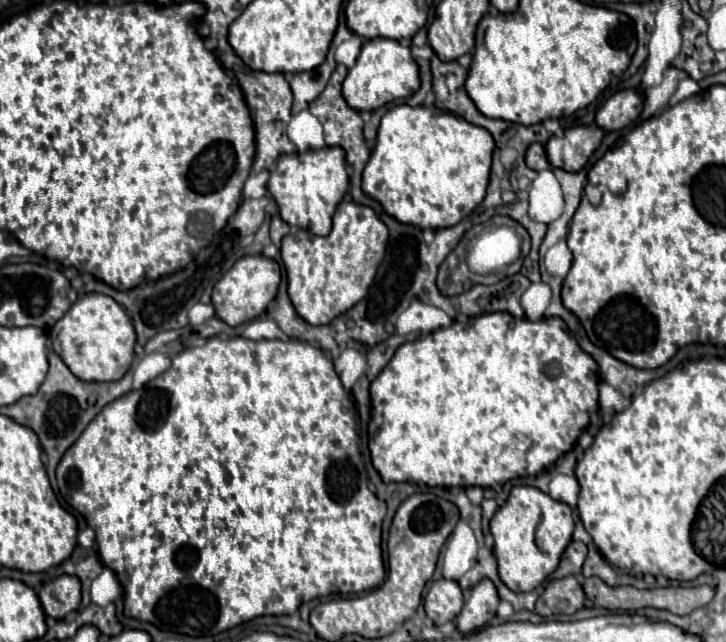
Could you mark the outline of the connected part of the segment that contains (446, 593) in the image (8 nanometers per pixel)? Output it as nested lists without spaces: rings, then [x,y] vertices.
[[[450,579],[434,581],[426,593],[426,599],[424,599],[426,615],[436,625],[444,625],[446,621],[456,619],[462,605],[464,605],[462,589],[456,581],[450,581]]]

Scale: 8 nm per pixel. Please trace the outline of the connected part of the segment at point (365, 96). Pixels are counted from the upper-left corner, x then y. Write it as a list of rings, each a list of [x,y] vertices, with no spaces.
[[[370,39],[364,43],[362,53],[356,59],[356,65],[348,71],[344,79],[344,99],[356,111],[374,111],[386,103],[392,103],[402,97],[410,97],[420,87],[420,73],[418,63],[412,57],[408,45],[402,45],[394,39]]]

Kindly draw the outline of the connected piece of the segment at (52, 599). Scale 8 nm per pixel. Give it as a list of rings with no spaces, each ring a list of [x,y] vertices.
[[[60,575],[42,587],[38,597],[48,617],[64,619],[70,611],[76,611],[80,605],[80,579],[74,575]]]

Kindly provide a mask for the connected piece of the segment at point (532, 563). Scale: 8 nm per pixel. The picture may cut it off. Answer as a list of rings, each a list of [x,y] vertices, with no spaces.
[[[518,485],[512,489],[506,505],[492,517],[490,531],[494,535],[494,555],[502,583],[512,591],[532,591],[558,569],[560,557],[572,541],[572,509],[536,487]]]

